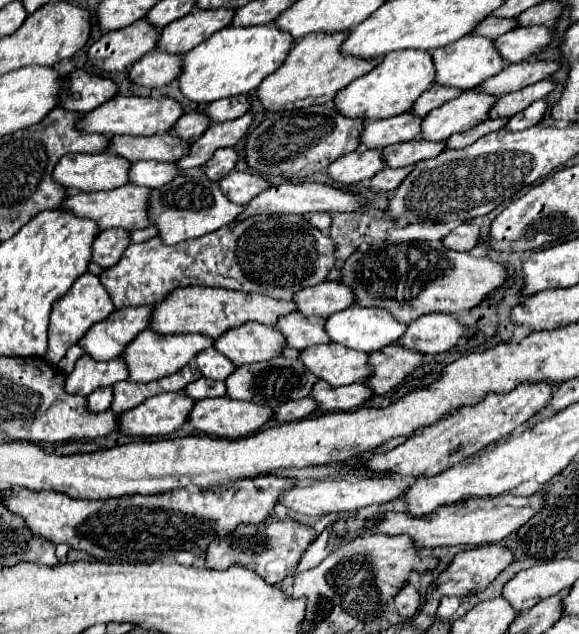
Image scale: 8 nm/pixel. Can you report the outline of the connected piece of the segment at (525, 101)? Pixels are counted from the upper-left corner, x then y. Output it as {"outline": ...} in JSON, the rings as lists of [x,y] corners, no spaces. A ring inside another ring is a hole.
{"outline":[[[543,79],[543,81],[537,81],[525,89],[519,89],[519,91],[513,91],[513,93],[507,93],[503,97],[499,97],[495,101],[495,105],[491,107],[489,111],[489,119],[499,119],[499,117],[513,117],[515,113],[523,111],[525,107],[529,107],[533,101],[537,99],[543,99],[549,91],[553,91],[553,81],[551,79]]]}

